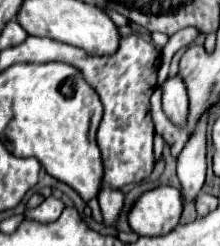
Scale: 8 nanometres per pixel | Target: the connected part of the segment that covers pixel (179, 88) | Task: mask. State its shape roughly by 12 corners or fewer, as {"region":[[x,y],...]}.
{"region":[[178,75],[162,83],[162,107],[174,125],[186,121],[188,95]]}

